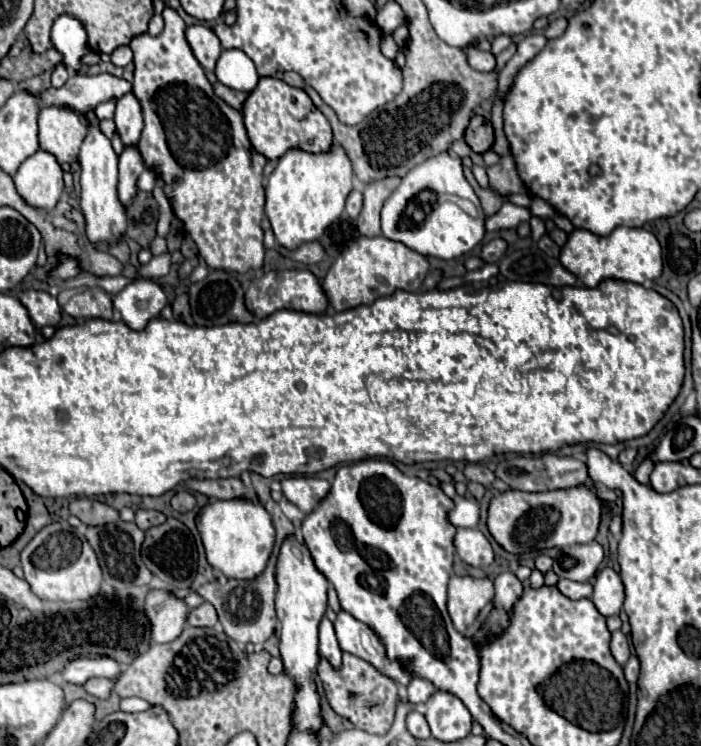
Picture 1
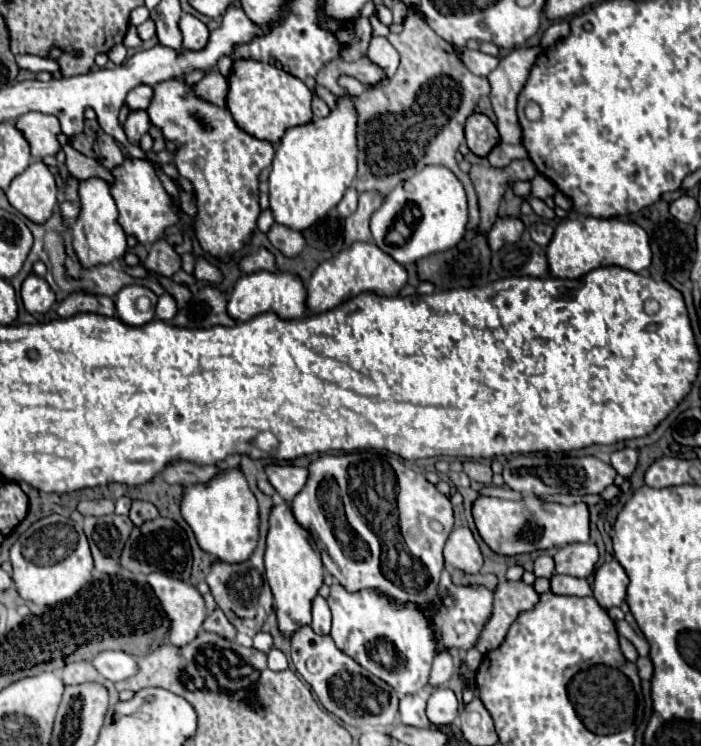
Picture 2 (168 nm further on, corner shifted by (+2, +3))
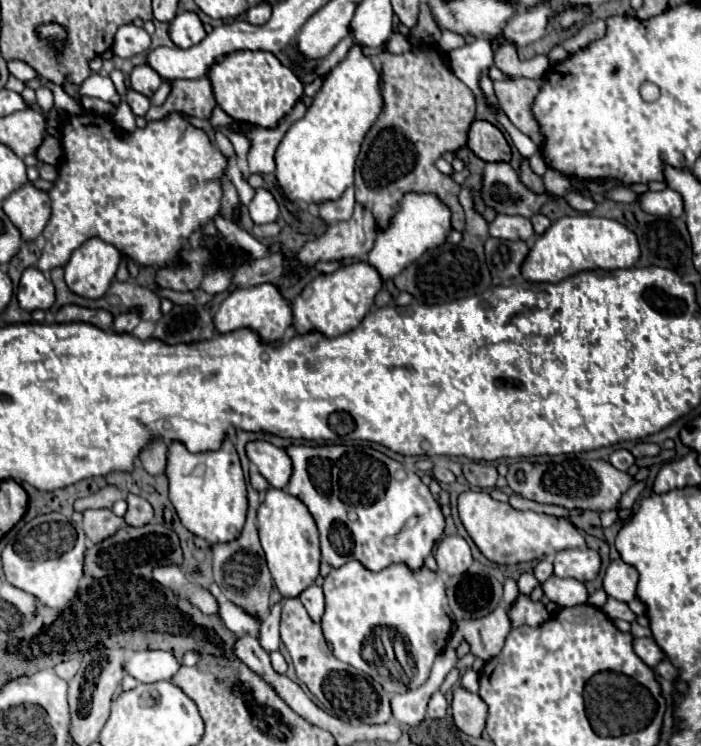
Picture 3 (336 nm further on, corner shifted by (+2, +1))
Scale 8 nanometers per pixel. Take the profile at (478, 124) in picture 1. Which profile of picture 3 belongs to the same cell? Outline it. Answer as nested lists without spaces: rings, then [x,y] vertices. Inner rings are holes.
[[[474,121],[468,135],[468,147],[484,161],[510,161],[510,145],[502,131],[488,121]]]

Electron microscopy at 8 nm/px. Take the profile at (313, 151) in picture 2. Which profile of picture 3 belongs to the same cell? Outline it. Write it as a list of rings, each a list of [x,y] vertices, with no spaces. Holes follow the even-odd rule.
[[[354,41],[348,55],[324,77],[306,115],[290,125],[276,149],[276,177],[288,199],[314,205],[338,199],[354,183],[354,163],[360,145],[382,107],[380,71]]]

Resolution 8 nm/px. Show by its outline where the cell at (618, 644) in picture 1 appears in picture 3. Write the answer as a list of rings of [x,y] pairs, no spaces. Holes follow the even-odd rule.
[[[652,637],[634,639],[634,651],[648,667],[656,667],[656,663],[660,663],[666,657],[664,651],[658,647],[658,643]]]

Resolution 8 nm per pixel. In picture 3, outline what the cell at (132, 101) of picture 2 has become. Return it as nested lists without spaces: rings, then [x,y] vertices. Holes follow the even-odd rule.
[[[144,63],[144,65],[136,65],[136,67],[132,69],[132,73],[130,73],[130,83],[132,83],[132,87],[134,87],[138,93],[142,93],[142,95],[146,95],[146,97],[152,97],[154,91],[160,87],[162,79],[160,79],[160,75],[156,75],[156,71],[152,71],[152,67],[148,67],[148,65]]]

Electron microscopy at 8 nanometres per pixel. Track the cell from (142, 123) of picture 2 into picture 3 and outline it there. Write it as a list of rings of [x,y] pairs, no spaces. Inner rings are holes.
[[[128,87],[128,95],[126,95],[126,101],[128,105],[132,107],[134,115],[144,115],[150,107],[150,99],[146,95],[140,95],[138,91],[134,91],[132,87]]]

